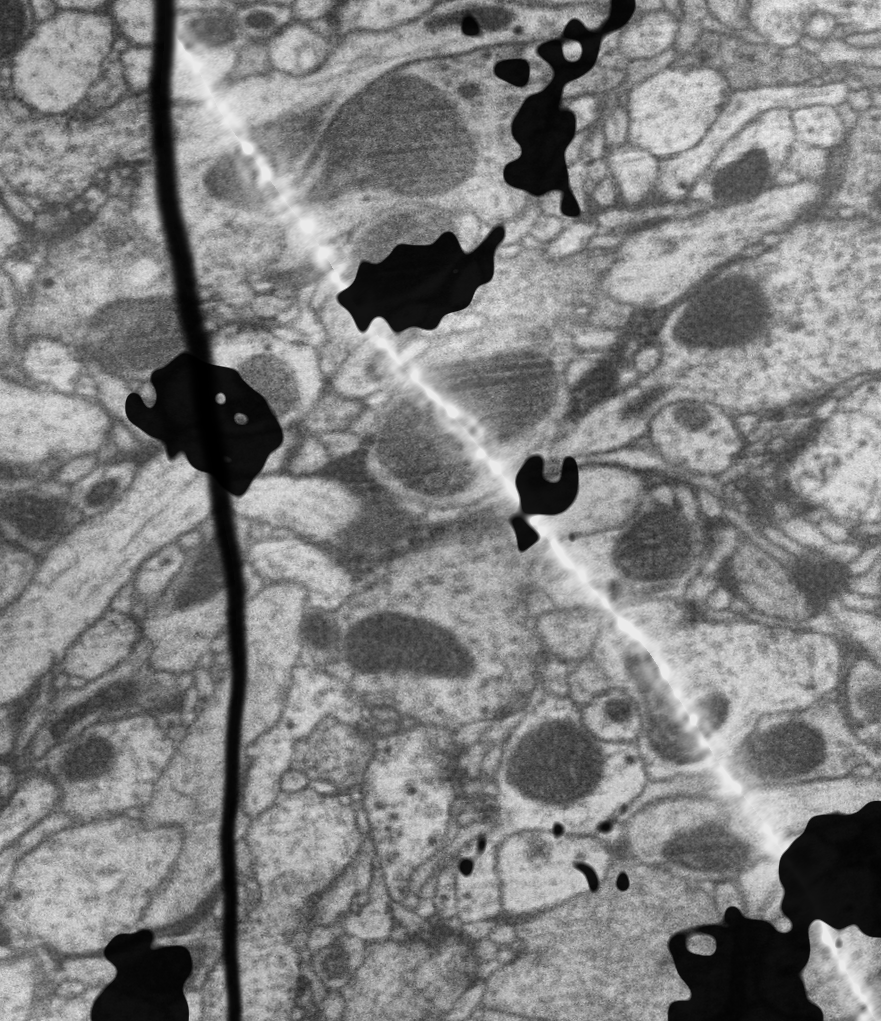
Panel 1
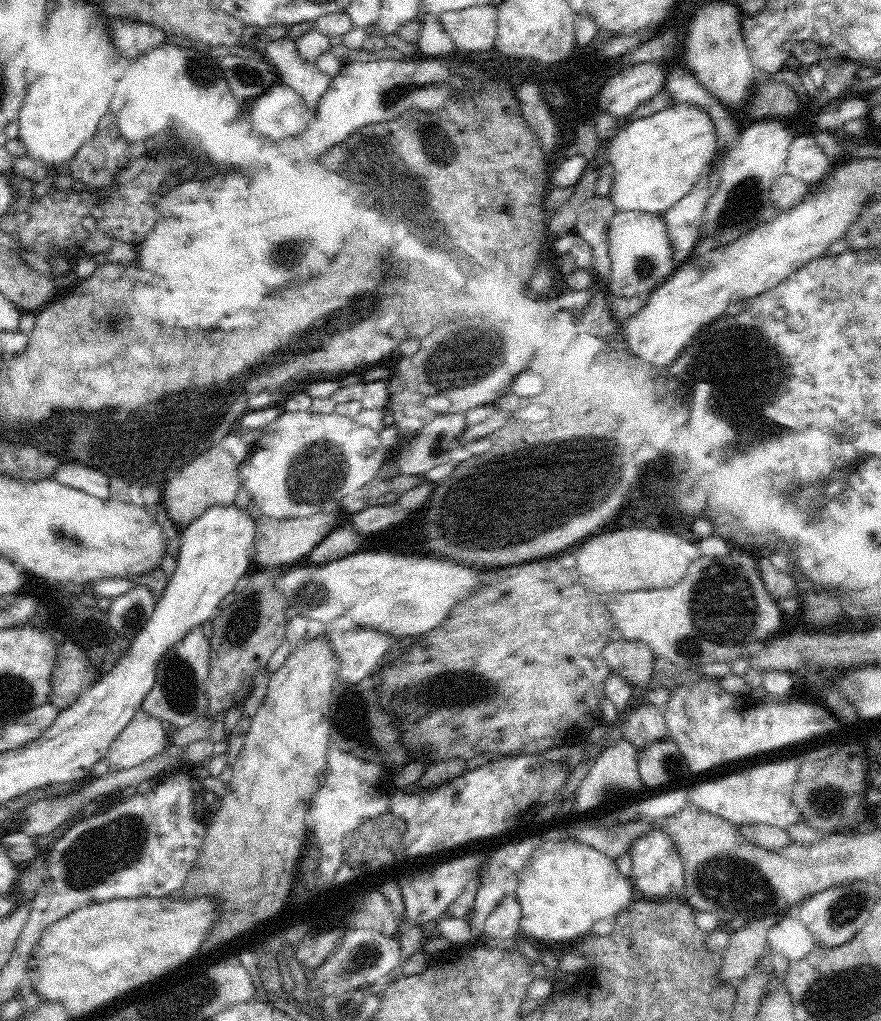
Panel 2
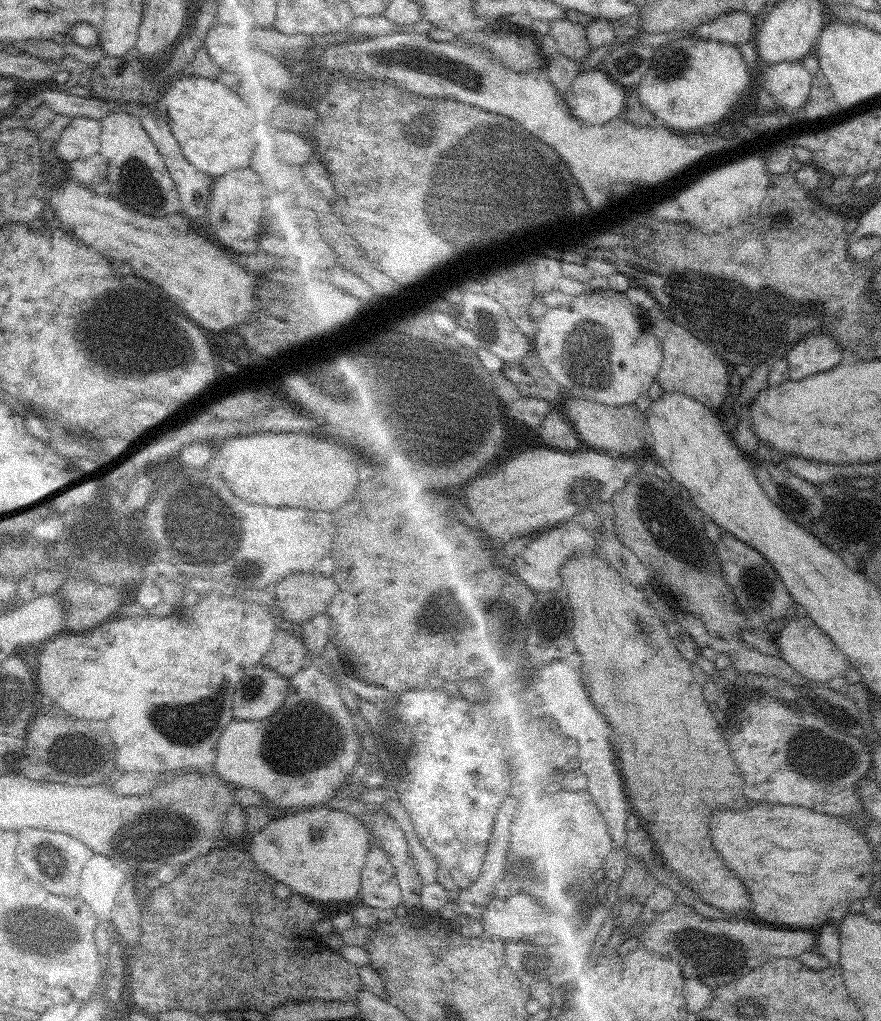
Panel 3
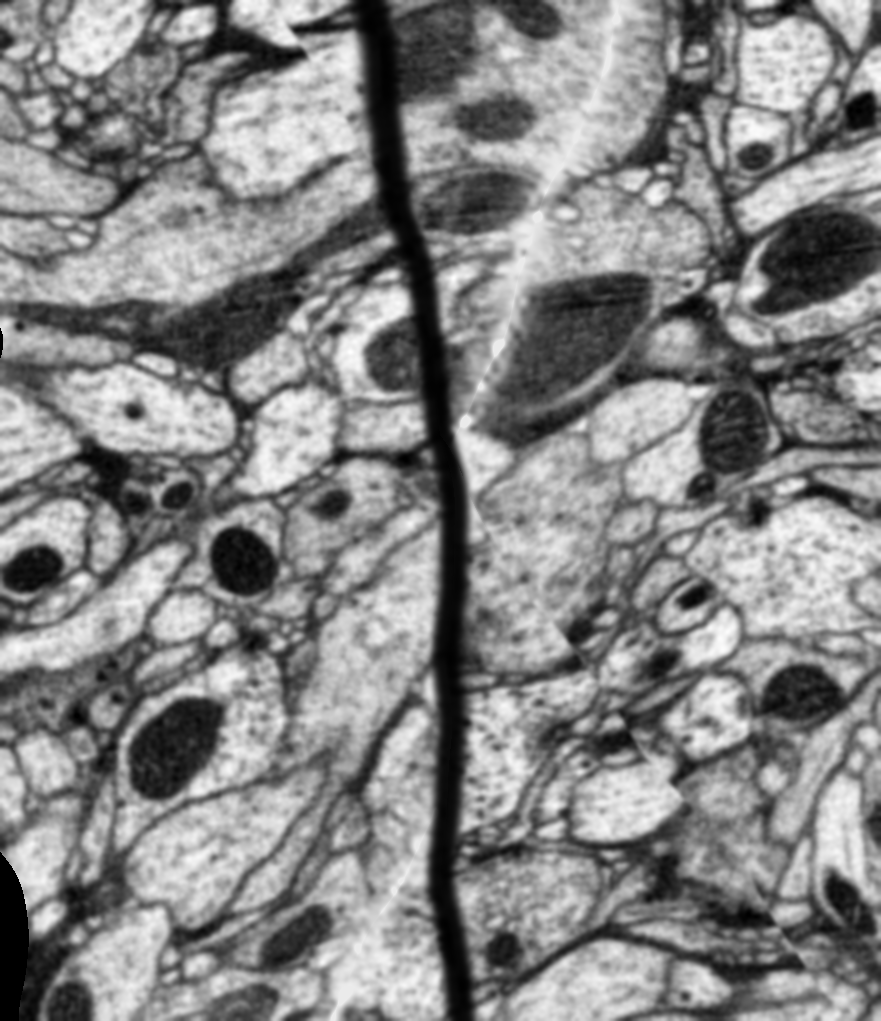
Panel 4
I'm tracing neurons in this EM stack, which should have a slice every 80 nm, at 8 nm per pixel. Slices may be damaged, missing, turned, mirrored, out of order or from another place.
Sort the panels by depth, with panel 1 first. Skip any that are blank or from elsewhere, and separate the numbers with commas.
1, 3, 2, 4

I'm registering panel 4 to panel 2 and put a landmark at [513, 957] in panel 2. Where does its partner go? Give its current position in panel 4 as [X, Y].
[572, 857]

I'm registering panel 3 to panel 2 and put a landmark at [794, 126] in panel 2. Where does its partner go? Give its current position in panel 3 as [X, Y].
[95, 108]

